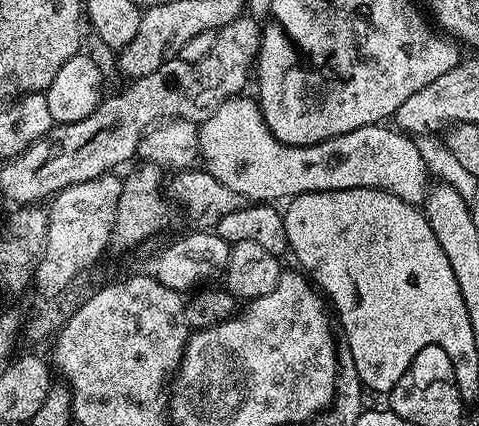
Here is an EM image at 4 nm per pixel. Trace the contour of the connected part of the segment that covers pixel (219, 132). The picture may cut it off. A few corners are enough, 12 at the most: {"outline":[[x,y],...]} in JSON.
{"outline":[[257,99],[225,100],[196,152],[248,202],[382,188],[421,205],[407,133],[369,124],[280,142]]}

